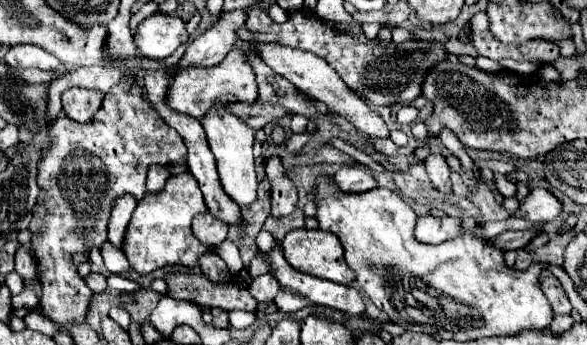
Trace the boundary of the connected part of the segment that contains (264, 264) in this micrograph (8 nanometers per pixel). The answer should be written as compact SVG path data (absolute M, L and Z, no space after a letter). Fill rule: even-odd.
M276 247L274 251L266 253L266 257L255 256L250 262L248 267L245 267L248 275L254 279L260 275L268 273L270 270L276 271L276 277L278 281L284 285L284 287L292 287L296 291L300 291L306 299L310 299L312 303L318 303L318 305L326 305L326 307L332 307L332 309L340 309L348 315L360 315L364 311L364 299L360 295L358 289L354 287L348 287L348 285L336 285L332 281L326 281L326 279L316 279L316 277L310 277L310 275L300 275L296 269L288 267L286 259L282 259L284 255L280 255L280 247Z

